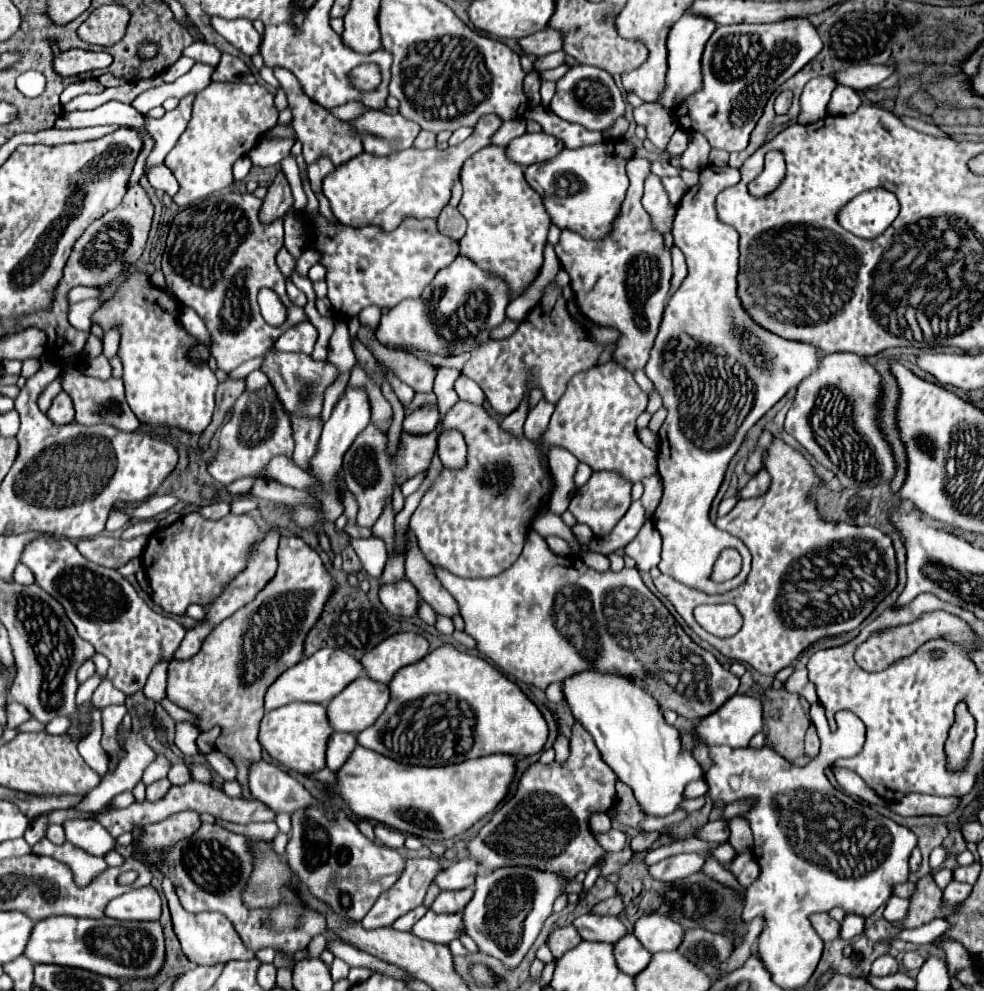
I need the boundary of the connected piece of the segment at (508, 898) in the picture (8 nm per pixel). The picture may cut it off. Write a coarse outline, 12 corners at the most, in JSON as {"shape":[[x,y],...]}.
{"shape":[[479,873],[463,931],[517,967],[567,881]]}

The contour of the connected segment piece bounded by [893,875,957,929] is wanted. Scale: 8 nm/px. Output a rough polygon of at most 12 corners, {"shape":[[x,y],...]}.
{"shape":[[931,875],[915,883],[907,917],[893,925],[917,929],[933,919],[953,915],[941,909],[943,891]]}

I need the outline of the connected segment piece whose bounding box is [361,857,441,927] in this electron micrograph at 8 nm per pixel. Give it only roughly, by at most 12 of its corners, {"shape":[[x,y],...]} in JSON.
{"shape":[[407,859],[379,895],[363,927],[389,927],[419,907],[441,865]]}

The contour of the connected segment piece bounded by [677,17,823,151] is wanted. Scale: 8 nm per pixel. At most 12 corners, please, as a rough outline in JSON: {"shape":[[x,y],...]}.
{"shape":[[807,17],[717,27],[679,125],[743,151],[821,51]]}

